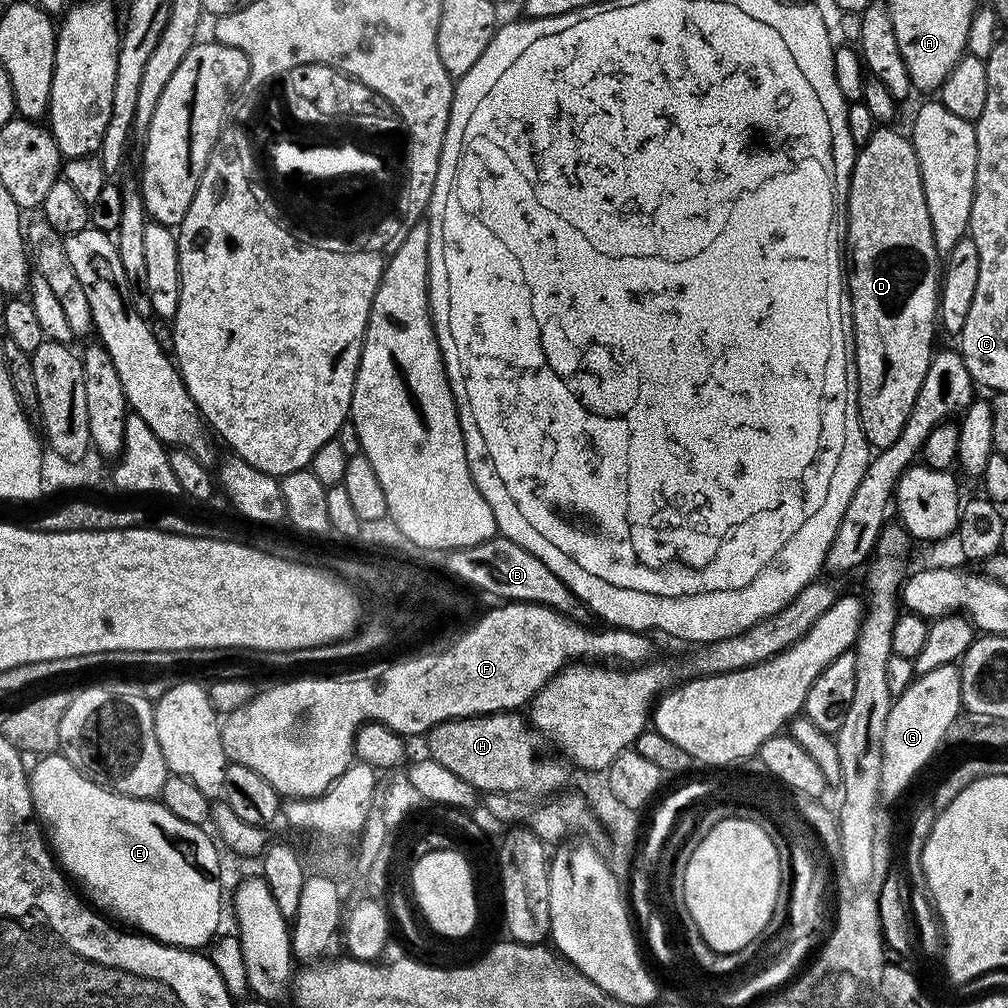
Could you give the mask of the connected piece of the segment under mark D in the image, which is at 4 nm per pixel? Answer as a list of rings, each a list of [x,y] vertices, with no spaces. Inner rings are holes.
[[[880,126],[876,133],[857,151],[856,161],[852,167],[852,177],[848,187],[848,203],[846,205],[846,248],[852,251],[852,268],[846,272],[846,296],[850,301],[850,340],[854,345],[854,383],[856,386],[856,412],[860,416],[860,429],[873,449],[879,450],[894,446],[898,434],[902,434],[902,426],[906,426],[906,418],[910,418],[910,410],[914,410],[914,398],[918,398],[918,390],[922,390],[922,378],[926,378],[926,370],[934,355],[932,339],[938,333],[938,313],[940,310],[940,277],[942,275],[942,253],[934,246],[934,230],[930,226],[930,210],[926,210],[926,194],[922,190],[922,174],[918,166],[918,158],[914,154],[914,146],[907,135],[895,132],[895,127]]]

